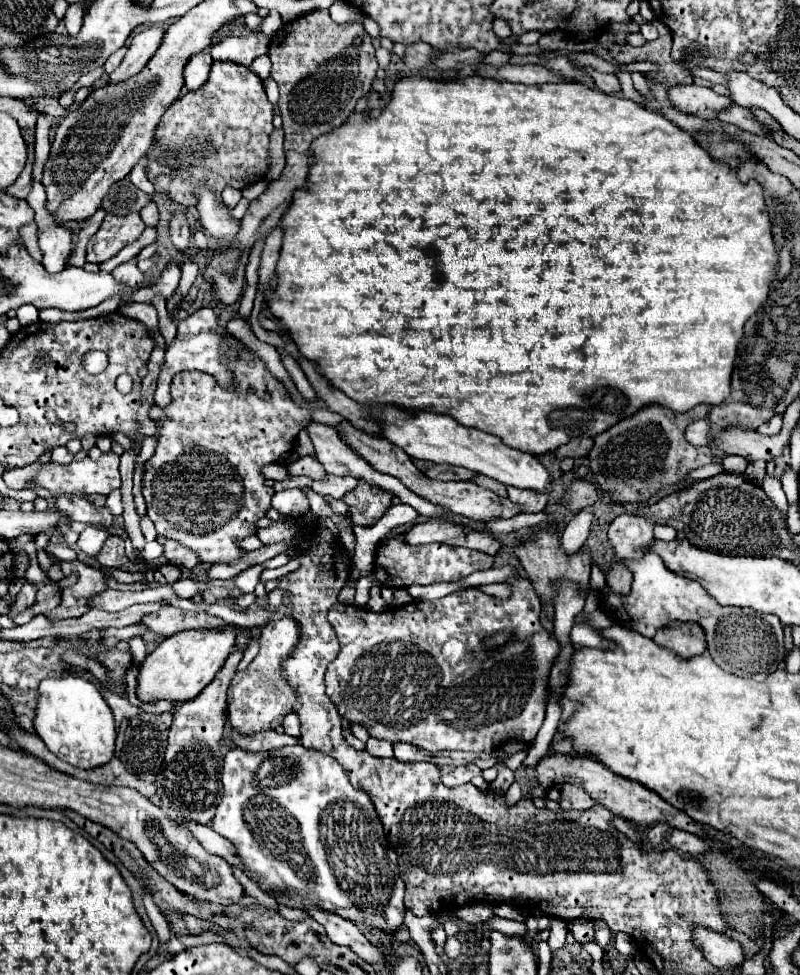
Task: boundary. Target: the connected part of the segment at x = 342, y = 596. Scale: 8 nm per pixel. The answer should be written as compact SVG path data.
M348 582L338 595L338 601L344 604L355 603L356 582Z

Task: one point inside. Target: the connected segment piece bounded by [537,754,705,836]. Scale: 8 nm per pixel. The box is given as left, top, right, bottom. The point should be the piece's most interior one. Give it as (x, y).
(623, 797)

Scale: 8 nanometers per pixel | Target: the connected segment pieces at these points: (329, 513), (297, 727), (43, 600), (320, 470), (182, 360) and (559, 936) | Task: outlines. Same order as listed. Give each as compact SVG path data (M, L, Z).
M305 486L305 488L301 488L301 490L303 490L303 494L307 496L307 500L309 500L309 504L311 504L311 510L313 510L317 516L327 516L327 518L331 518L337 526L343 524L343 518L345 518L345 516L335 514L333 508L327 504L327 500L325 500L321 494L313 492L311 486Z
M287 714L285 720L283 720L283 728L285 728L285 734L299 738L301 736L301 724L299 724L297 714Z
M55 584L41 586L36 594L36 600L33 606L26 609L25 612L19 613L13 621L18 626L24 625L37 614L45 614L49 610L55 610L59 606L59 600L61 600L59 586L55 586Z
M305 456L305 458L299 458L295 462L291 462L287 466L287 470L293 474L293 476L309 476L311 480L325 480L327 478L327 472L325 468L319 464L317 458L313 456Z
M199 308L197 312L193 312L187 318L179 320L177 336L175 336L173 344L165 352L165 364L161 368L161 374L159 374L159 380L157 380L157 390L155 390L155 404L161 406L161 408L167 408L167 404L171 404L171 394L169 394L171 378L177 372L183 372L183 370L207 372L207 374L215 376L215 380L221 384L221 388L229 390L233 386L233 376L231 376L231 370L227 368L227 364L223 362L223 356L227 356L227 354L221 352L225 344L239 346L241 342L235 340L229 334L229 330L219 324L219 318L211 308Z
M551 918L551 922L549 922L549 948L551 950L557 950L557 948L561 948L563 946L563 942L565 942L565 938L567 938L567 922L563 922L563 920L559 920L559 918Z

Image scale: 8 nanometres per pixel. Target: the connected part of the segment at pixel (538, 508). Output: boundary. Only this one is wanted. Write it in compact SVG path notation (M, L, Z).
M513 486L507 490L513 504L517 504L523 514L537 514L537 512L543 512L547 506L547 494L539 494L531 490L517 490Z

